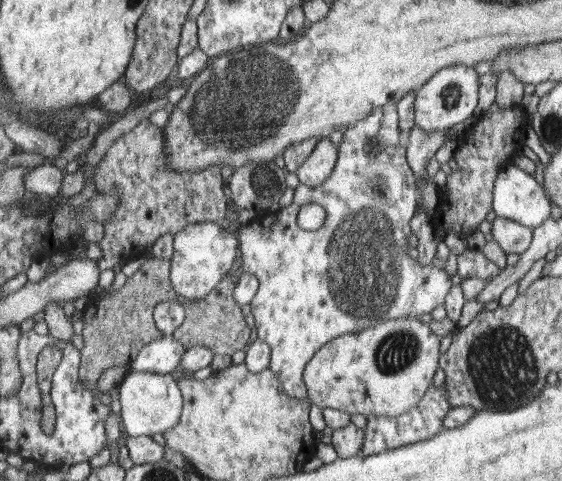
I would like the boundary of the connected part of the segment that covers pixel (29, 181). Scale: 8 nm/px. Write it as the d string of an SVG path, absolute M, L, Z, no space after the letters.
M39 160L39 164L29 168L29 172L24 175L23 184L26 191L55 197L61 192L64 176L62 169L45 160Z

